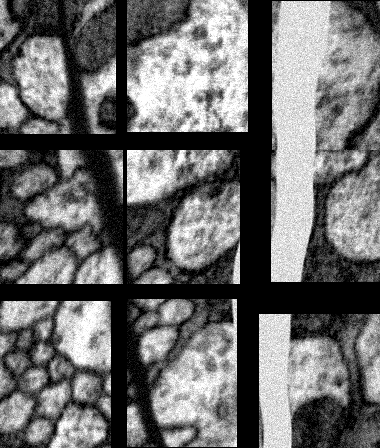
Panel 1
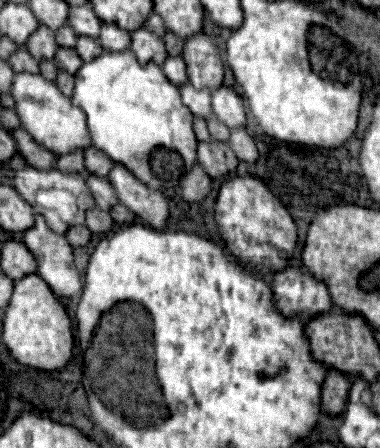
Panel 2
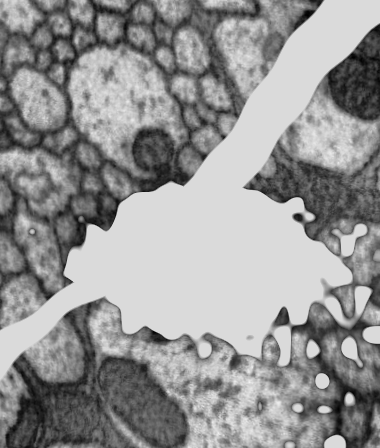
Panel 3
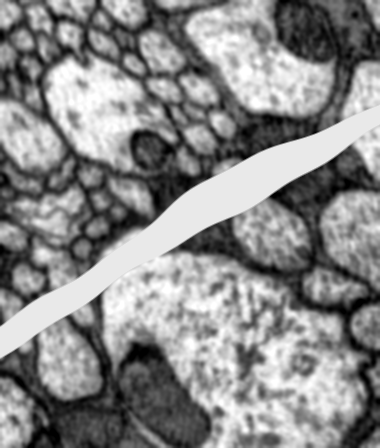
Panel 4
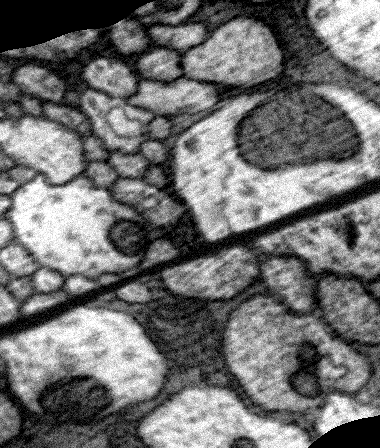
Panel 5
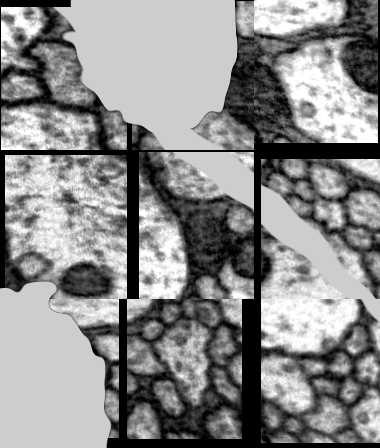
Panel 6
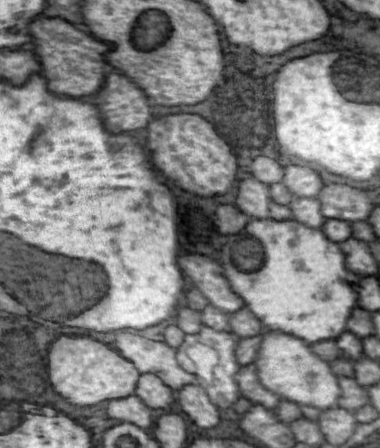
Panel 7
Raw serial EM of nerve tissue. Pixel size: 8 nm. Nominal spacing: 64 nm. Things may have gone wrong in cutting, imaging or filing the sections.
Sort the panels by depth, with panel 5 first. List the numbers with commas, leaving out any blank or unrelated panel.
5, 2, 7, 4, 3, 1, 6

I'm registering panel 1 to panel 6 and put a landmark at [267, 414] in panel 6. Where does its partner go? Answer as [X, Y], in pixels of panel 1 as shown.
[18, 266]

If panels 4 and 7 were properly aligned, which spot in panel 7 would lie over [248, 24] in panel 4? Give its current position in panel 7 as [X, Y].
[360, 129]

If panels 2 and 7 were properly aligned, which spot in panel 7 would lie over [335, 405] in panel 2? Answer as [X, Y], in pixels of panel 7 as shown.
[4, 64]

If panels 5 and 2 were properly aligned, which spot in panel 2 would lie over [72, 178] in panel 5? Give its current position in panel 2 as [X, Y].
[88, 129]

